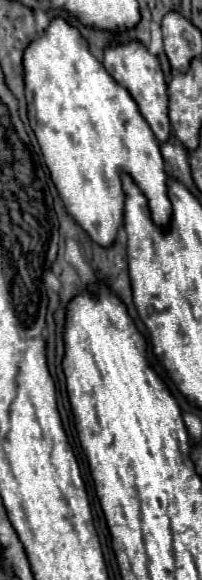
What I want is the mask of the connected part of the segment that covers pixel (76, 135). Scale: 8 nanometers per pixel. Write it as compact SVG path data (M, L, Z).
M60 16L52 18L48 28L26 46L22 64L29 124L68 214L92 236L96 244L110 246L116 240L116 230L124 220L124 192L118 178L118 170L124 170L146 194L156 224L168 224L172 214L166 190L168 174L156 136L152 136L148 122L140 116L130 92L116 84L106 68L90 54L80 30Z

